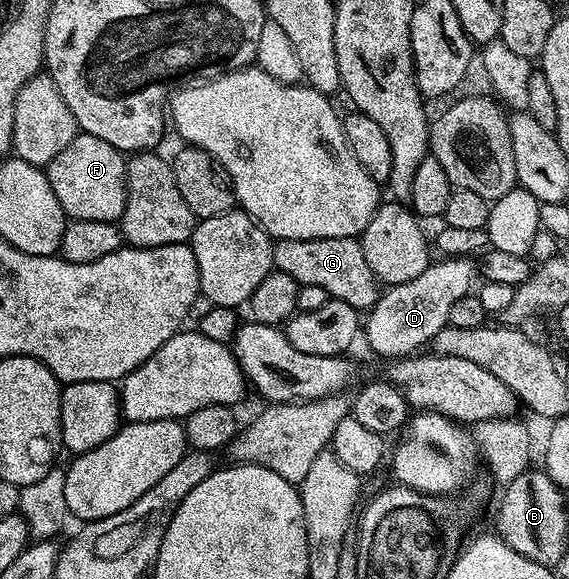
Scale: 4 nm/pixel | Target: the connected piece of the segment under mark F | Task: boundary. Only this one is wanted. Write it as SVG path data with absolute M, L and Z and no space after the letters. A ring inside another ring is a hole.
M78 133L71 145L47 164L47 174L55 197L59 197L59 205L70 220L117 223L127 201L126 166L126 156L107 145L107 141Z

